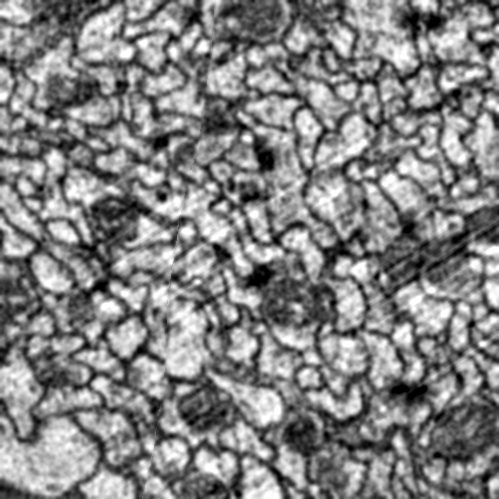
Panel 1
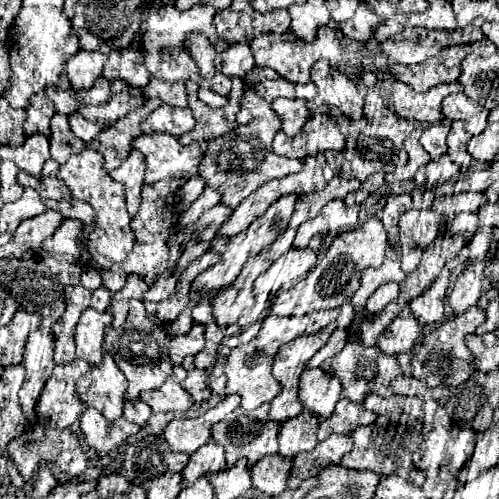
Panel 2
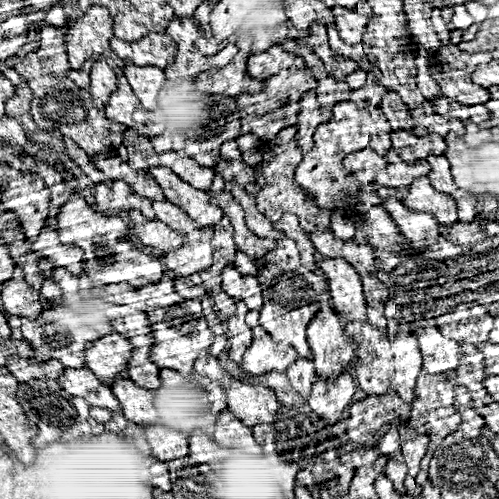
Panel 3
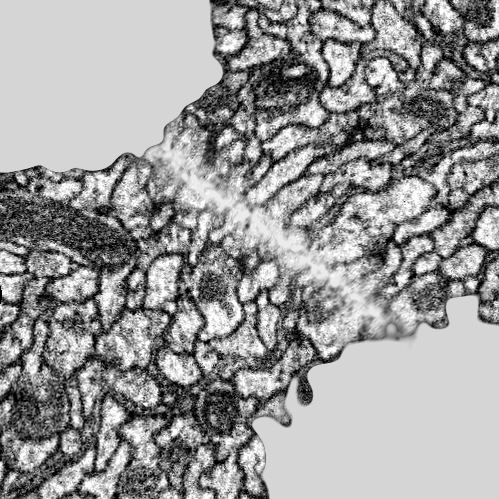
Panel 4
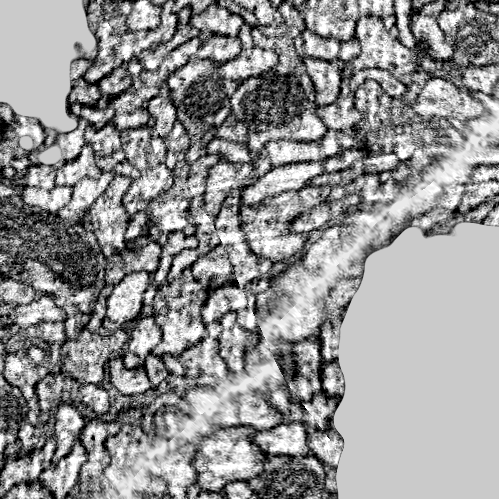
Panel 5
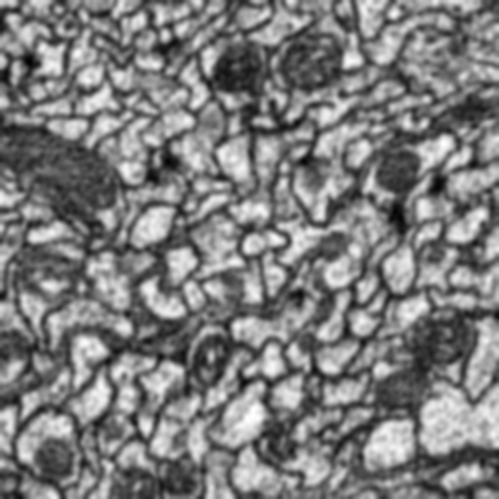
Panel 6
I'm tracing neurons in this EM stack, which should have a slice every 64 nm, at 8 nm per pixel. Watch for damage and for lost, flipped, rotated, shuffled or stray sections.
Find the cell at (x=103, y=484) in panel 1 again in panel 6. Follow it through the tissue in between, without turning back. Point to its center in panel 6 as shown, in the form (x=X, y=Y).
(x=391, y=444)

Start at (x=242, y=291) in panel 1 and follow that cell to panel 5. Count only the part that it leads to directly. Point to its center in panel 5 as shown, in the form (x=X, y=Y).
(x=232, y=298)

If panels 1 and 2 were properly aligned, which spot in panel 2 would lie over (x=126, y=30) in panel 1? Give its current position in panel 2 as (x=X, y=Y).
(x=314, y=92)

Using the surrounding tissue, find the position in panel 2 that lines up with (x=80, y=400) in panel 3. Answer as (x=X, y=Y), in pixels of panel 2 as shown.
(x=358, y=428)

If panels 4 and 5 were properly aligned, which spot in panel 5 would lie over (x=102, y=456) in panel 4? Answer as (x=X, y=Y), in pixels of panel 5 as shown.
(x=58, y=456)

